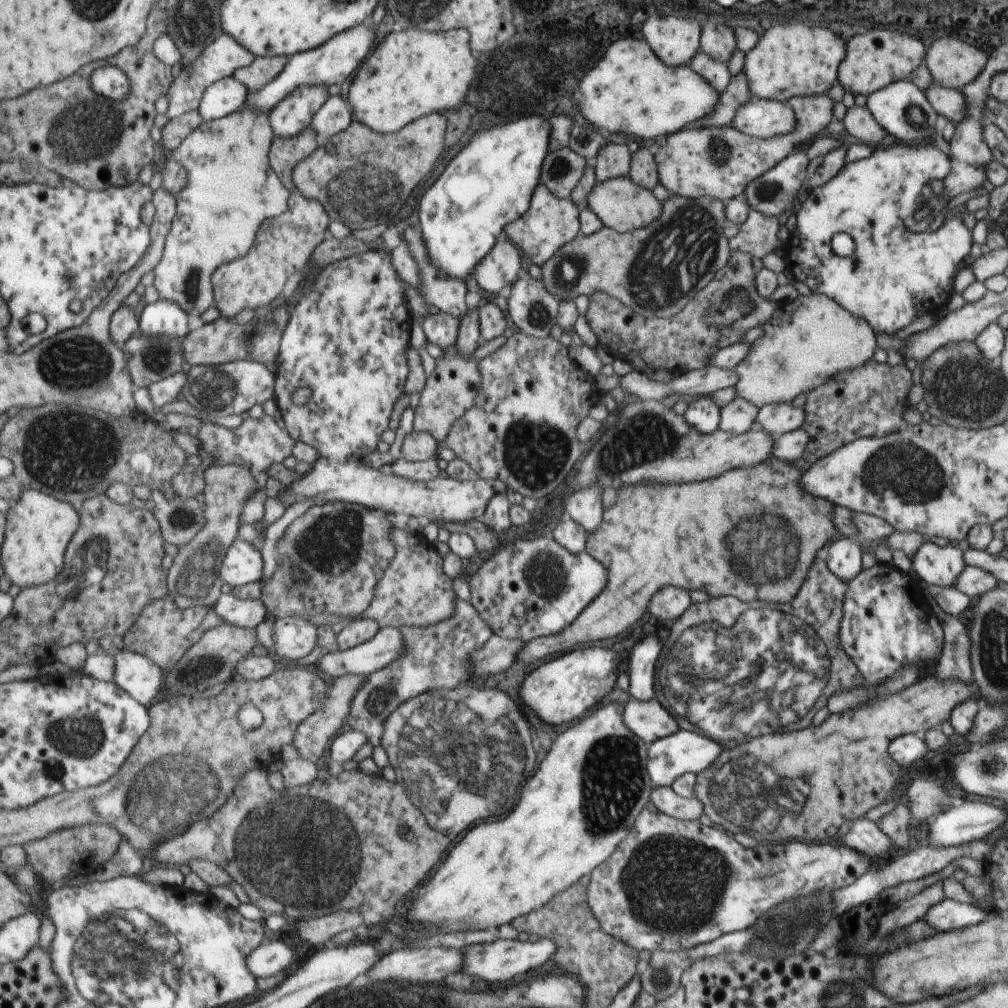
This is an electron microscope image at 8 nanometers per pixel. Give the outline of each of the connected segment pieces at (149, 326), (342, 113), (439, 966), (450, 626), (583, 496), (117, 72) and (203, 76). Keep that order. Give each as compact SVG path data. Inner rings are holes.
M159 299L142 312L139 334L152 338L166 336L174 342L185 339L191 334L188 315L178 302Z
M346 91L330 98L327 105L316 114L313 128L318 132L320 146L331 142L332 138L349 130L352 126L352 110L348 104Z
M406 948L406 950L398 950L390 956L384 956L378 964L374 964L374 968L370 970L370 978L372 980L380 980L380 982L412 982L412 984L434 984L440 982L442 978L446 978L446 974L453 974L462 970L464 966L464 954L456 948Z
M461 599L456 600L455 613L452 618L438 622L436 626L426 626L426 628L406 626L400 629L400 633L408 652L396 658L385 669L366 677L362 688L353 696L352 712L348 718L349 723L354 724L351 726L352 729L358 726L358 731L372 734L370 742L376 747L381 744L382 726L386 725L392 712L404 702L432 690L445 689L447 691L448 688L456 688L458 684L466 682L474 672L470 664L470 654L482 648L488 642L488 638L494 635L475 606Z
M594 484L594 486L584 488L584 490L580 488L568 496L568 504L566 504L565 509L567 514L576 524L580 524L588 534L596 532L602 524L602 494L602 488L598 484Z
M108 66L99 69L92 78L92 88L98 94L114 98L116 101L126 100L132 94L132 80L122 72L120 66Z
M232 34L220 36L212 46L194 62L188 65L174 82L172 89L168 92L169 109L167 116L169 119L184 117L194 110L200 109L200 102L204 100L204 94L207 94L208 88L223 80L224 78L236 75L240 68L250 67L256 61L258 56L251 50L246 50Z

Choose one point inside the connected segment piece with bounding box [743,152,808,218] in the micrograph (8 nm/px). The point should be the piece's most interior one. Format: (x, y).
(771, 193)

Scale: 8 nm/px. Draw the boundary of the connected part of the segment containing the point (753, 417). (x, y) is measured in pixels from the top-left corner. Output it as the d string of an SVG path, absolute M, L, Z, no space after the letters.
M736 398L723 409L723 418L719 422L719 429L732 434L744 434L750 430L757 420L759 409L744 398Z

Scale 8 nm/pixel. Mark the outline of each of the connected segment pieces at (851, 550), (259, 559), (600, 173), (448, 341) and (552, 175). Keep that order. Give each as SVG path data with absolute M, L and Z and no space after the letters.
M838 535L824 550L826 565L839 578L851 582L862 570L862 550L854 536Z
M240 537L228 552L221 574L233 589L262 581L264 556L261 550Z
M606 143L596 157L597 182L608 182L620 176L629 177L631 154L626 144Z
M446 312L428 314L422 321L427 342L438 346L441 350L454 345L458 339L460 322L461 320Z
M570 147L550 152L542 166L540 182L559 198L570 198L584 176L586 160Z

